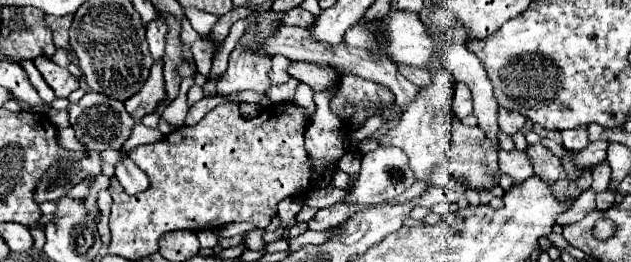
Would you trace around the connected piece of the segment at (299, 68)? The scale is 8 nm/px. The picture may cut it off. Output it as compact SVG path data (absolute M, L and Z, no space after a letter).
M292 61L288 67L290 77L310 85L314 91L324 91L332 83L340 81L340 73L334 71L332 67L320 67L314 63L304 63L304 61Z

